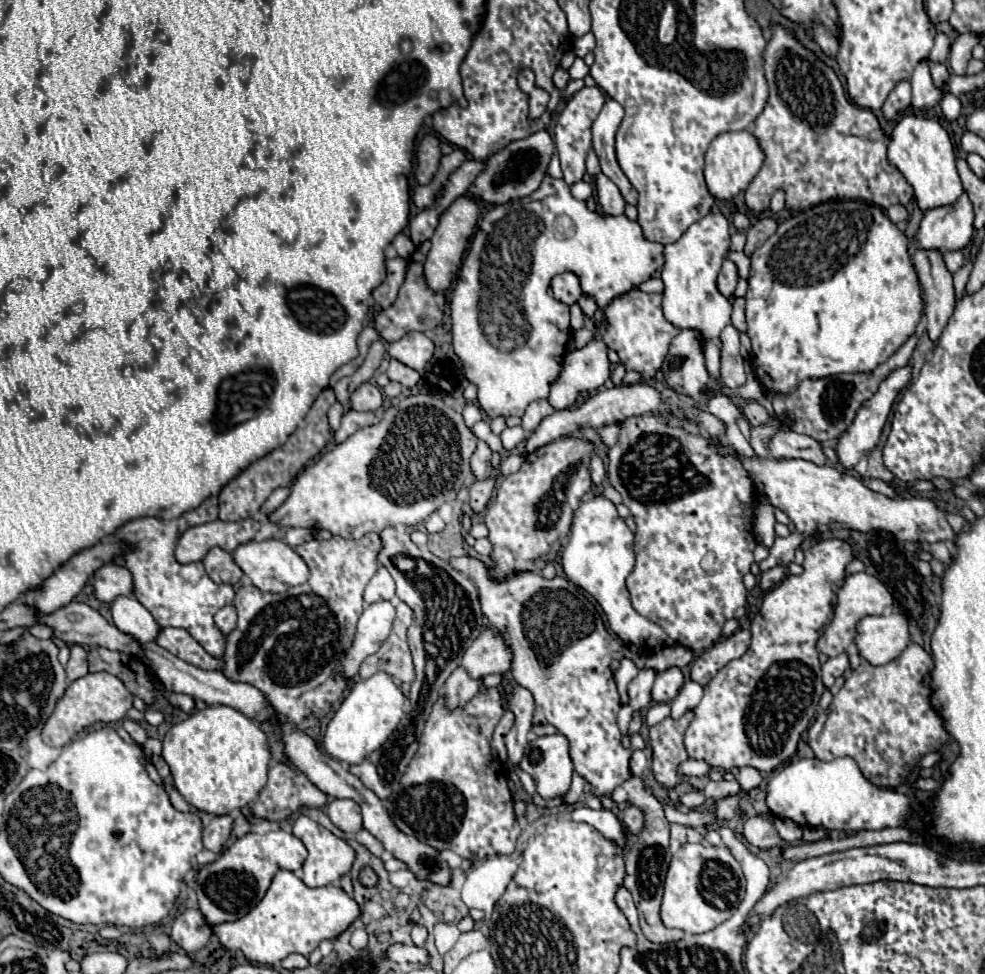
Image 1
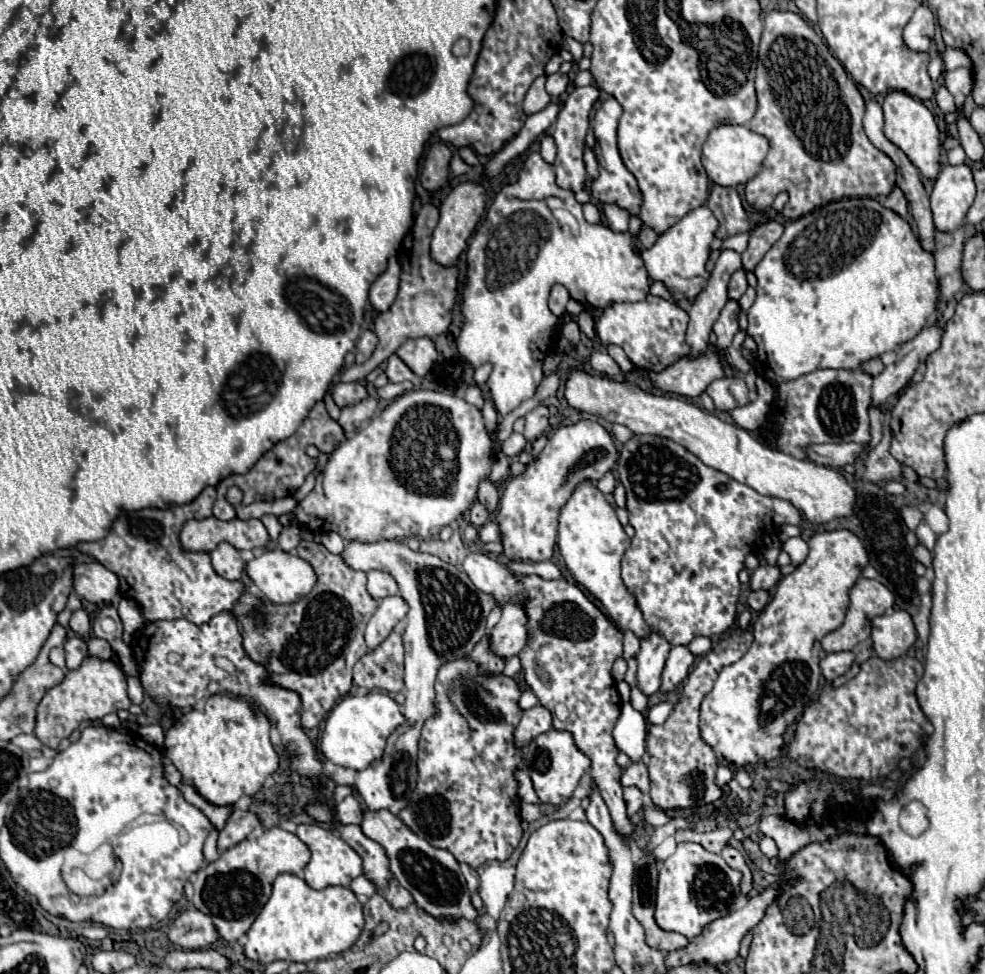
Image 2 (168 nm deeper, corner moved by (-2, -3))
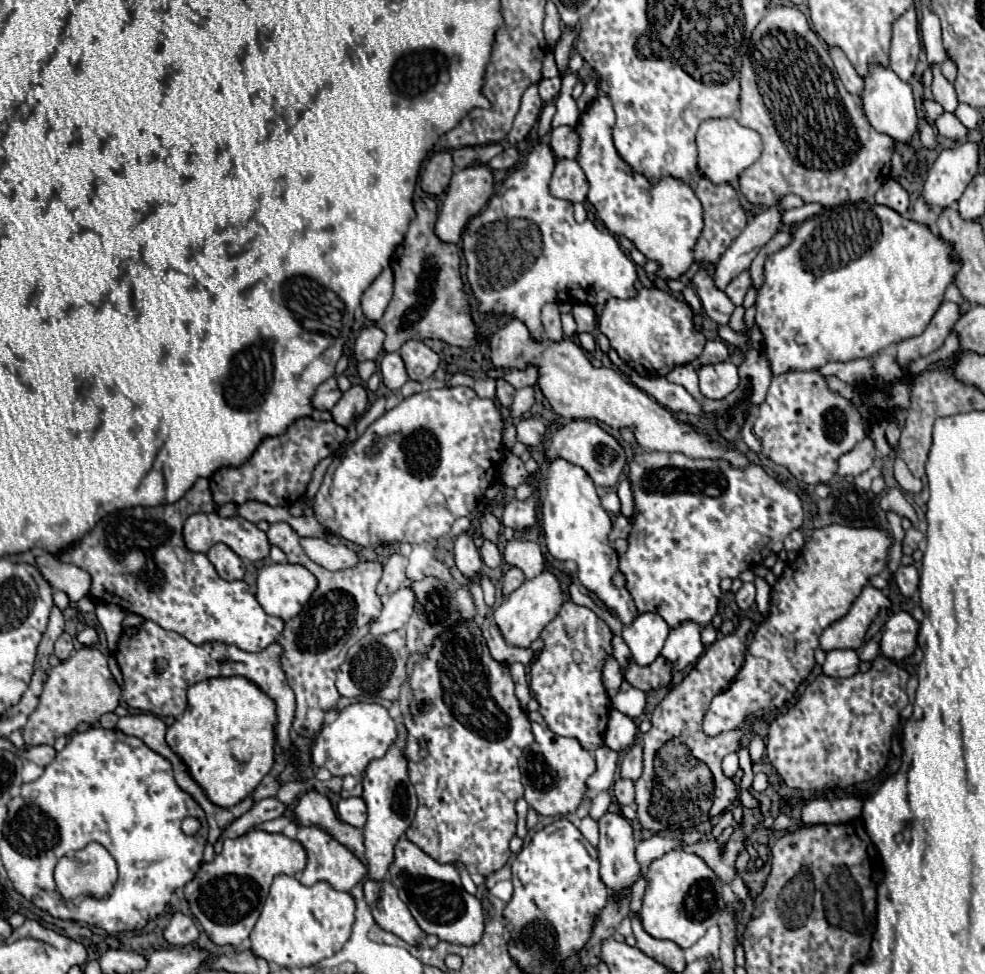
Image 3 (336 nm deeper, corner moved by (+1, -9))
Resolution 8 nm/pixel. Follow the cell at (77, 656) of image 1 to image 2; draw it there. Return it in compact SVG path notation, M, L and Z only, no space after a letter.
M72 637L64 643L66 649L66 669L78 669L82 661L88 657L88 647L80 637Z

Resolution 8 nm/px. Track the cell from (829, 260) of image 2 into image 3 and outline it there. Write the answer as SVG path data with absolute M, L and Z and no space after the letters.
M857 201L857 203L847 203L847 205L839 205L839 207L831 207L825 209L823 213L815 215L813 219L807 219L805 223L801 223L795 229L793 241L777 251L775 255L771 255L765 261L765 283L759 289L757 295L757 315L755 321L761 329L761 333L765 335L765 343L767 349L763 351L767 355L767 359L771 361L773 367L773 375L781 375L787 373L789 369L795 371L811 371L811 369L819 369L823 367L827 361L851 361L851 359L861 359L861 357L871 357L877 351L885 349L891 343L899 343L903 339L921 335L927 327L927 323L931 321L931 317L935 315L935 311L939 309L941 301L943 301L943 293L947 289L949 283L953 283L957 271L961 267L961 261L957 259L955 251L953 251L953 243L945 241L943 237L931 233L931 229L923 223L911 221L901 217L897 211L883 207L883 205L873 205L873 203L865 203L865 201Z

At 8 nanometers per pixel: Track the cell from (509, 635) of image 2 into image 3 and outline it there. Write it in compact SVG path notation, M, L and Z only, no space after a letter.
M543 571L537 577L527 579L519 589L515 589L509 595L507 601L503 601L499 609L495 609L495 623L501 627L503 639L507 643L517 645L517 647L529 647L539 637L543 627L551 619L555 619L565 599L567 599L567 593L563 591L559 579L551 571Z

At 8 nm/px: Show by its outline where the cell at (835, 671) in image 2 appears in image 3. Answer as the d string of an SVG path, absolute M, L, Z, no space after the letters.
M835 649L827 653L823 673L829 677L851 677L859 671L859 655L855 649Z

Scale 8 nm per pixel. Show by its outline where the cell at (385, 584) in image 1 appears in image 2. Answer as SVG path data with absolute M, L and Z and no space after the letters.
M370 571L368 573L368 593L370 593L370 597L374 597L378 601L378 599L384 599L390 595L398 595L398 585L388 573Z

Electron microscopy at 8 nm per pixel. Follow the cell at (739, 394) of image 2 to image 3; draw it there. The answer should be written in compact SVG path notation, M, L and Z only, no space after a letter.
M715 363L699 367L699 387L701 393L709 399L723 399L731 391L737 389L739 377L737 367L733 363Z

